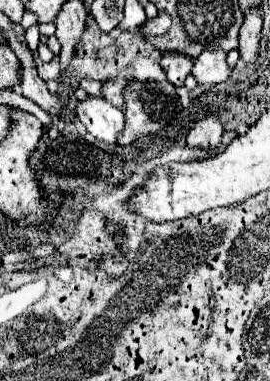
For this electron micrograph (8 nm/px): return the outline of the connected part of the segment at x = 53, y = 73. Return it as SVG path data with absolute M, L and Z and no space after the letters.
M36 57L36 69L38 69L38 75L46 81L46 79L58 79L60 77L60 65L56 61L50 61L50 63L42 63L38 57Z

